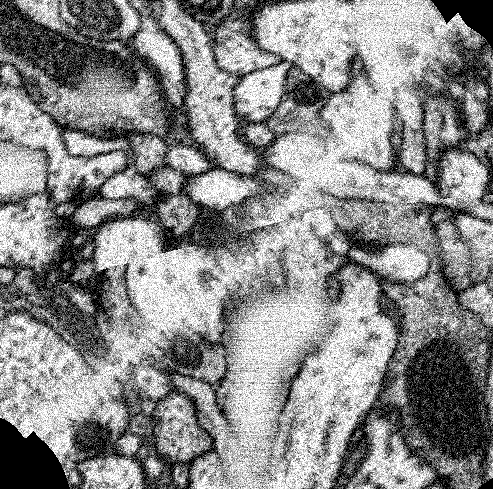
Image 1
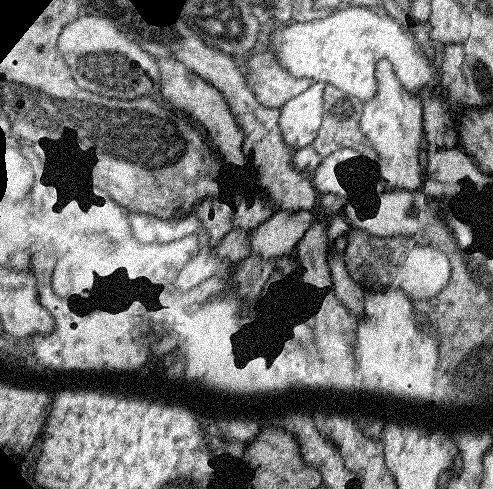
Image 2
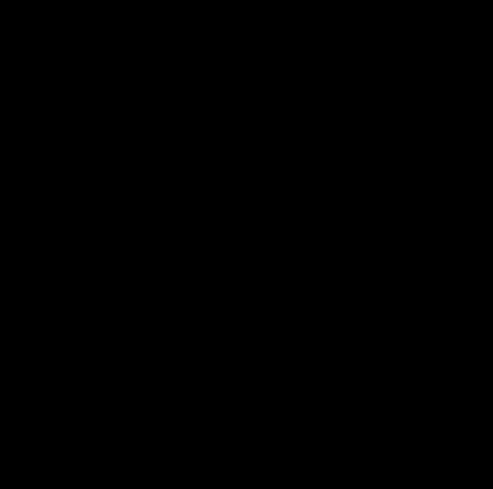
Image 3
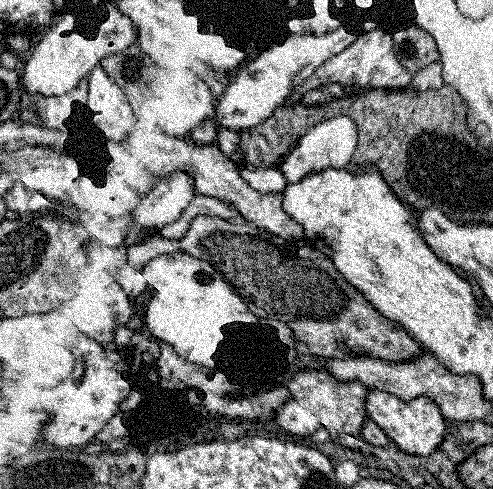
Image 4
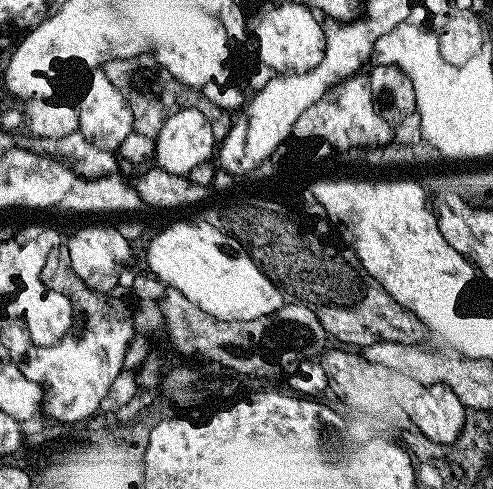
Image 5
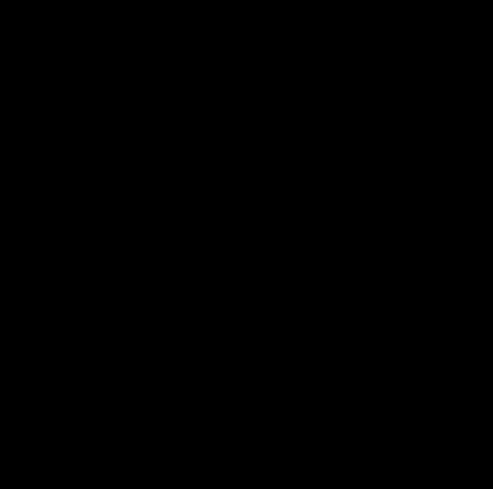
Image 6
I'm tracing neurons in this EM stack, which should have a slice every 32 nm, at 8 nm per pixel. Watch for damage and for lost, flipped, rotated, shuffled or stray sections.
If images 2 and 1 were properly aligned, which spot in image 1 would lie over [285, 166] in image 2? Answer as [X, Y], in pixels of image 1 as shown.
[230, 131]

